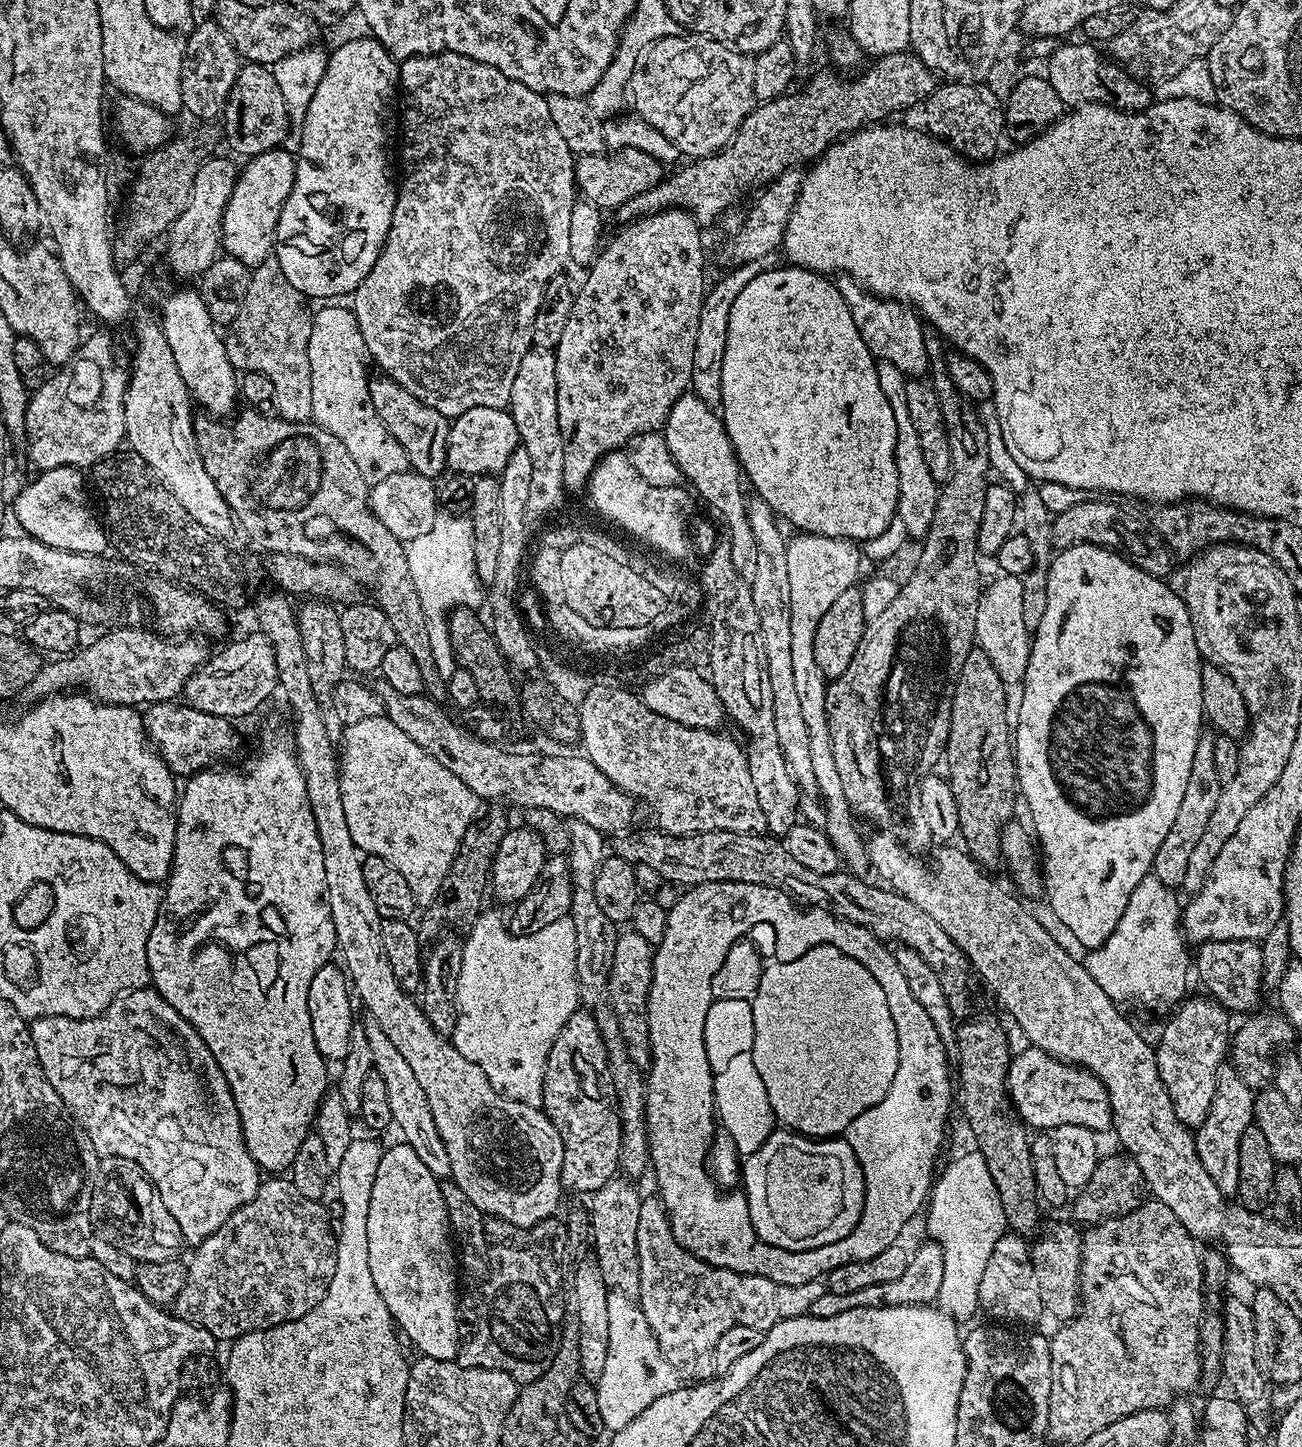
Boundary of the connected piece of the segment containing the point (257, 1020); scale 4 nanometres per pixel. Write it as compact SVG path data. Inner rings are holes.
M272 724L269 728L262 729L260 745L248 760L248 772L235 772L228 767L232 766L221 767L224 768L221 772L196 772L183 781L176 809L176 849L172 855L172 871L168 873L166 881L168 889L163 889L160 913L156 915L154 930L150 930L150 938L146 942L148 974L151 987L155 988L158 994L162 994L162 998L166 998L166 1002L170 1002L170 1006L174 1006L178 1014L182 1014L182 1018L192 1023L194 1030L198 1030L202 1042L206 1042L210 1054L214 1054L230 1086L230 1094L234 1094L234 1102L238 1106L244 1131L244 1141L254 1162L265 1173L280 1174L291 1169L294 1154L298 1154L302 1138L310 1135L320 1100L330 1088L329 1065L318 1046L314 1046L314 1030L310 1030L308 995L314 974L322 970L322 966L329 963L337 951L336 935L328 898L324 895L326 877L322 845L319 841L319 832L322 828L314 824L314 815L311 814L310 802L307 801L306 782L293 748L293 733L280 724Z

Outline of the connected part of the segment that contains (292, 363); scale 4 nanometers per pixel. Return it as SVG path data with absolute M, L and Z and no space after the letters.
M273 254L271 256L267 256L262 263L255 265L255 267L251 269L251 273L252 277L246 286L246 298L242 298L236 319L232 321L226 332L226 343L228 345L228 357L230 358L230 362L241 373L257 372L258 374L266 374L266 378L270 378L270 382L274 386L274 402L276 403L276 411L280 418L294 423L311 421L312 387L310 386L310 354L308 353L308 347L310 346L310 334L312 333L313 313L310 311L310 308L308 312L307 306L304 305L307 304L305 296L303 296L302 293L300 293L294 286L290 286L290 278L286 278L286 274L282 274L282 266L278 266L278 258L276 255Z

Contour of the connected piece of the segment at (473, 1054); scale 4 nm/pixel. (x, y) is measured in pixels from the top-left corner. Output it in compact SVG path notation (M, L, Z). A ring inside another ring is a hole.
M467 936L463 937L462 970L456 983L456 1025L452 1045L486 1074L506 1098L540 1108L543 1072L554 1038L578 1010L574 936Z

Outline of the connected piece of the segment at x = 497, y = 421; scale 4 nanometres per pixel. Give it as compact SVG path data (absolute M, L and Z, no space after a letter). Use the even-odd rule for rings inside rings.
M474 406L466 414L455 417L448 429L448 462L447 467L453 473L470 477L485 474L499 474L510 462L510 454L520 444L520 435L511 411L490 406Z

